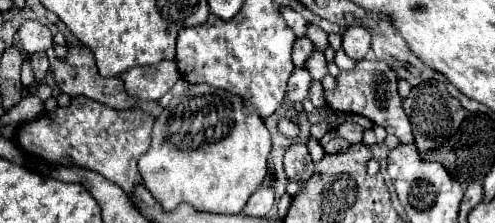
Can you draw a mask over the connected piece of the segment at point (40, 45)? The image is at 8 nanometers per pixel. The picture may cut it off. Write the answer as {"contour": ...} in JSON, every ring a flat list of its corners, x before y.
{"contour":[[26,20,26,22,20,26,18,36,20,36,20,46,24,48,26,54,46,52,48,48,54,46,50,30,48,30,44,24,36,22,36,20]]}

